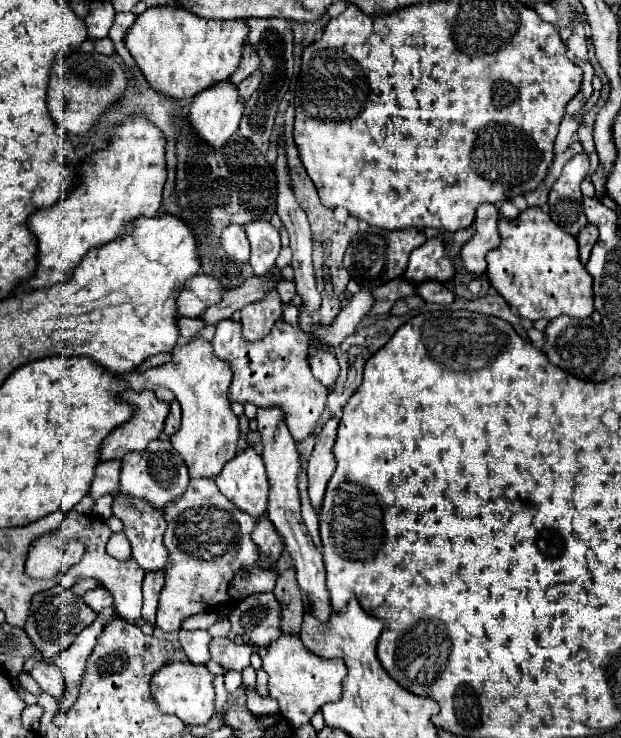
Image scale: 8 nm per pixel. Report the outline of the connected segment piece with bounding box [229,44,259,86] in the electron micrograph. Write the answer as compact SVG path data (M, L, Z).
M245 44L241 64L239 64L239 68L231 74L229 80L231 80L235 86L239 86L239 84L241 84L245 78L249 78L257 68L259 68L259 56L255 54L253 48L249 48L249 44Z

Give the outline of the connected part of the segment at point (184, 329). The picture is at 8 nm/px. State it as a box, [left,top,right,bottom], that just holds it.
[177,316,205,342]

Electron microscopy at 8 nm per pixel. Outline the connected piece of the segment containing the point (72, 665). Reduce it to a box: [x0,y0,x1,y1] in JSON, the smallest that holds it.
[57,608,119,710]

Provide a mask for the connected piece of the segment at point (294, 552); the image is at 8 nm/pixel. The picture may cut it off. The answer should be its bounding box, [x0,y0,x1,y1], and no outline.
[257,408,331,622]

